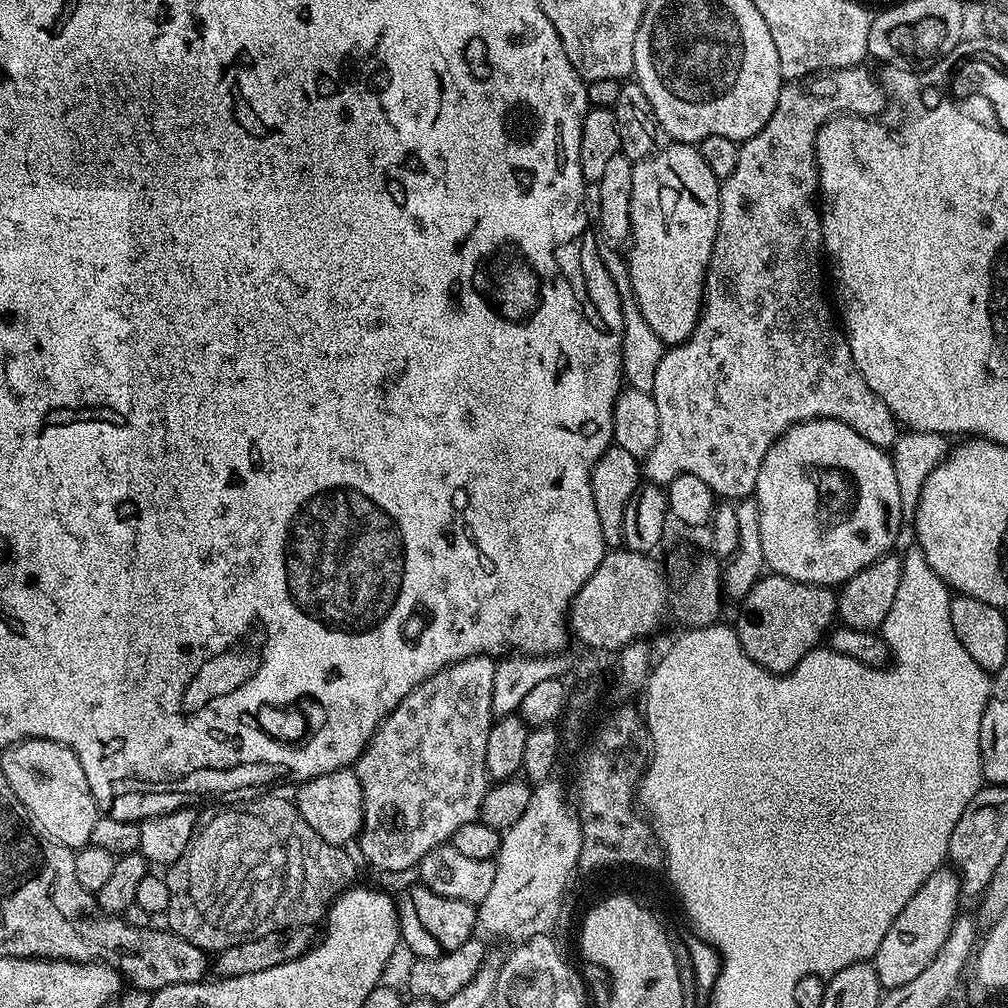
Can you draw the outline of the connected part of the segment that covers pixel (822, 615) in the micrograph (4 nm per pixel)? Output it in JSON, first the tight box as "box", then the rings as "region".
{"box":[734,574,838,672],"region":[[[765,574],[739,605],[740,617],[734,621],[736,637],[740,639],[744,653],[767,672],[789,672],[833,627],[838,616],[837,599],[837,593],[831,587]]]}

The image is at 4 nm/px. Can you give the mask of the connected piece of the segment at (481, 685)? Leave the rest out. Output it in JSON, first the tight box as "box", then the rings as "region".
{"box":[354,656,497,872],"region":[[[471,656],[465,660],[454,662],[442,670],[438,670],[438,674],[426,678],[426,682],[422,682],[414,690],[410,690],[410,694],[406,694],[406,698],[402,698],[402,702],[398,702],[398,706],[391,714],[384,717],[384,721],[376,728],[376,733],[372,735],[372,741],[362,755],[356,759],[354,771],[362,790],[362,810],[364,811],[364,821],[360,827],[358,845],[360,844],[360,852],[364,855],[365,862],[373,864],[378,871],[408,872],[411,868],[413,871],[419,865],[420,859],[426,854],[430,854],[430,850],[447,845],[452,839],[454,830],[458,830],[458,826],[469,824],[471,820],[479,817],[482,800],[490,787],[490,777],[486,770],[486,738],[490,738],[490,730],[494,723],[492,695],[494,694],[496,665],[497,661],[491,656]]]}

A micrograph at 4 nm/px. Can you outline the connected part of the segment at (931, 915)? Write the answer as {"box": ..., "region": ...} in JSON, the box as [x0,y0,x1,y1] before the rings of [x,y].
{"box":[874,866,962,989],"region":[[[941,866],[906,902],[906,910],[894,918],[894,926],[886,930],[886,938],[882,938],[882,946],[878,946],[874,957],[876,973],[880,979],[881,989],[897,988],[906,986],[906,982],[911,982],[913,978],[918,978],[930,962],[934,962],[934,954],[942,950],[942,942],[950,934],[958,915],[962,893],[960,891],[960,882],[956,879],[955,871]]]}

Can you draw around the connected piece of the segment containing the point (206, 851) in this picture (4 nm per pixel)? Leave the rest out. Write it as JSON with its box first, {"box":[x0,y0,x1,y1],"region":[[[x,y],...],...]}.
{"box":[164,796,356,954],"region":[[[256,796],[241,804],[220,808],[197,827],[182,858],[167,865],[164,881],[170,890],[167,927],[203,952],[215,954],[238,942],[246,942],[274,930],[316,926],[327,917],[328,907],[347,888],[353,887],[356,864],[339,844],[326,842],[284,796]]]}

